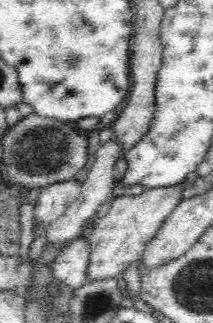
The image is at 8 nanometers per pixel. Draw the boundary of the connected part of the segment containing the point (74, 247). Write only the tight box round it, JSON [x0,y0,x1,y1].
[51,236,90,289]

